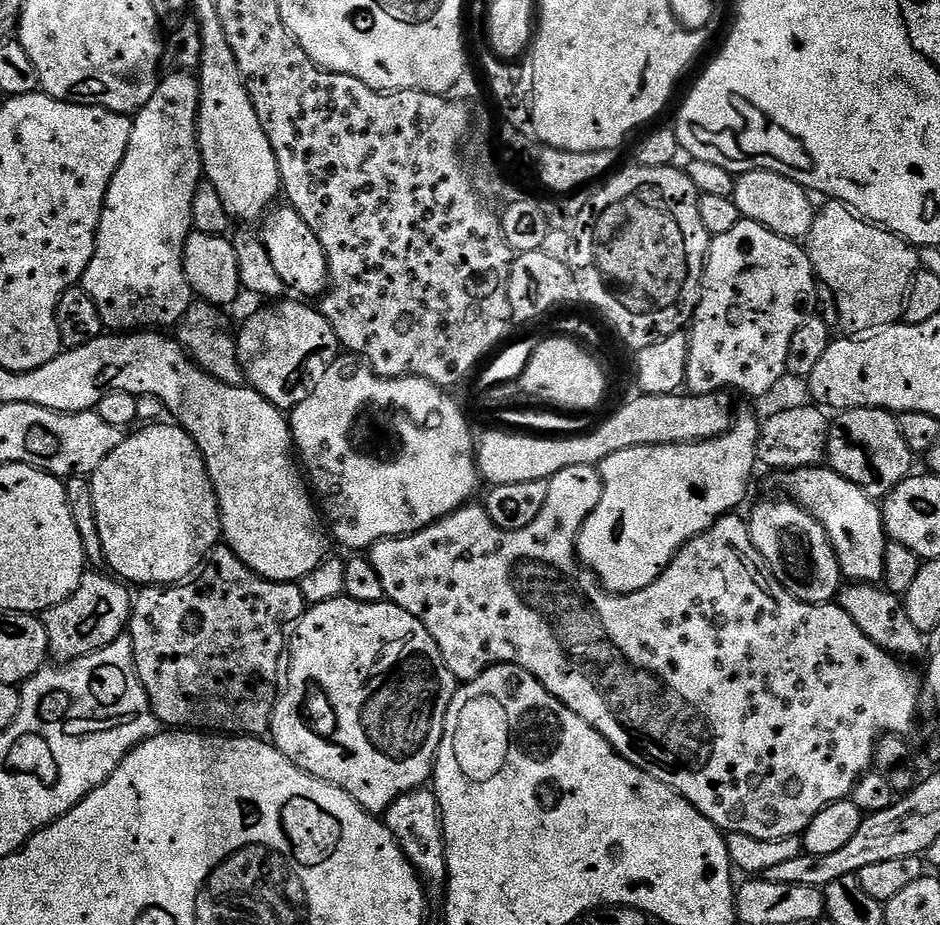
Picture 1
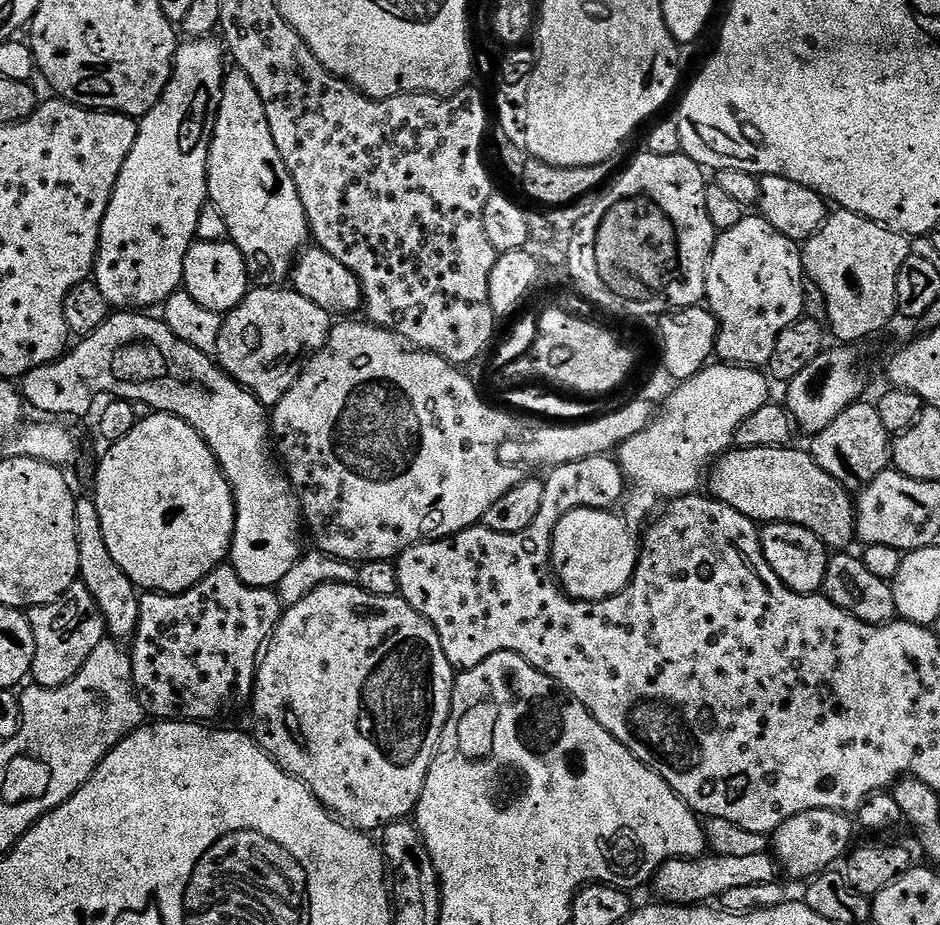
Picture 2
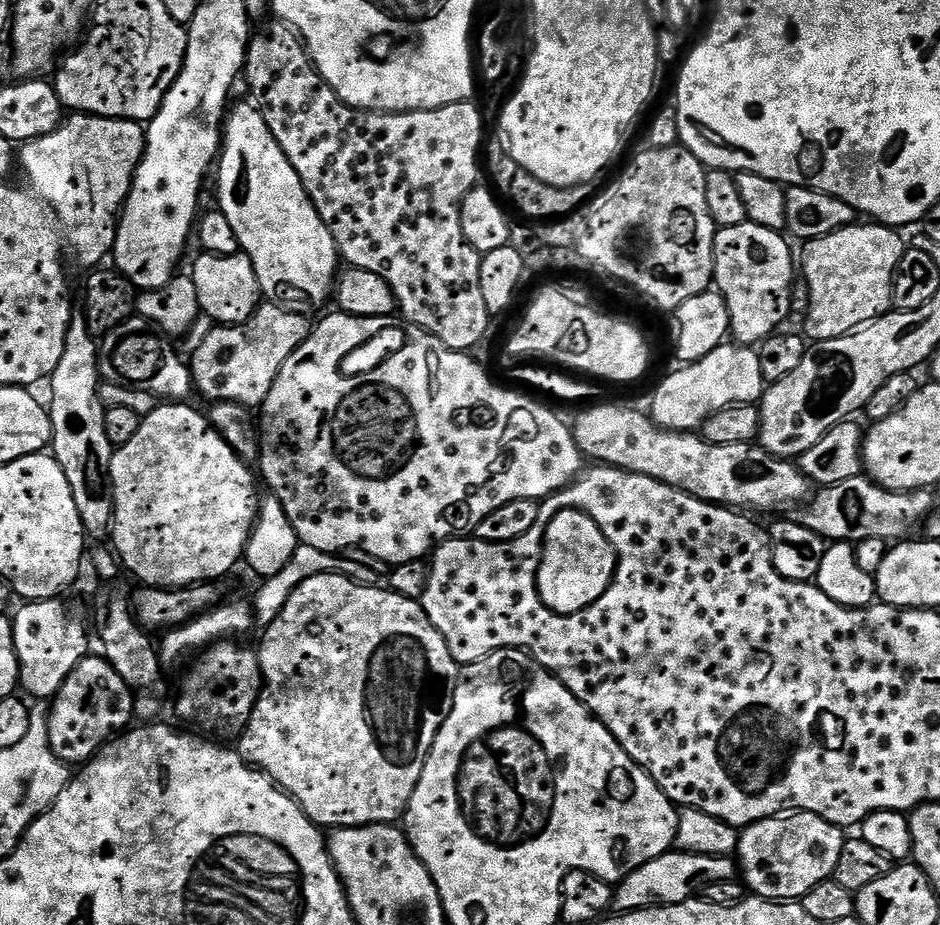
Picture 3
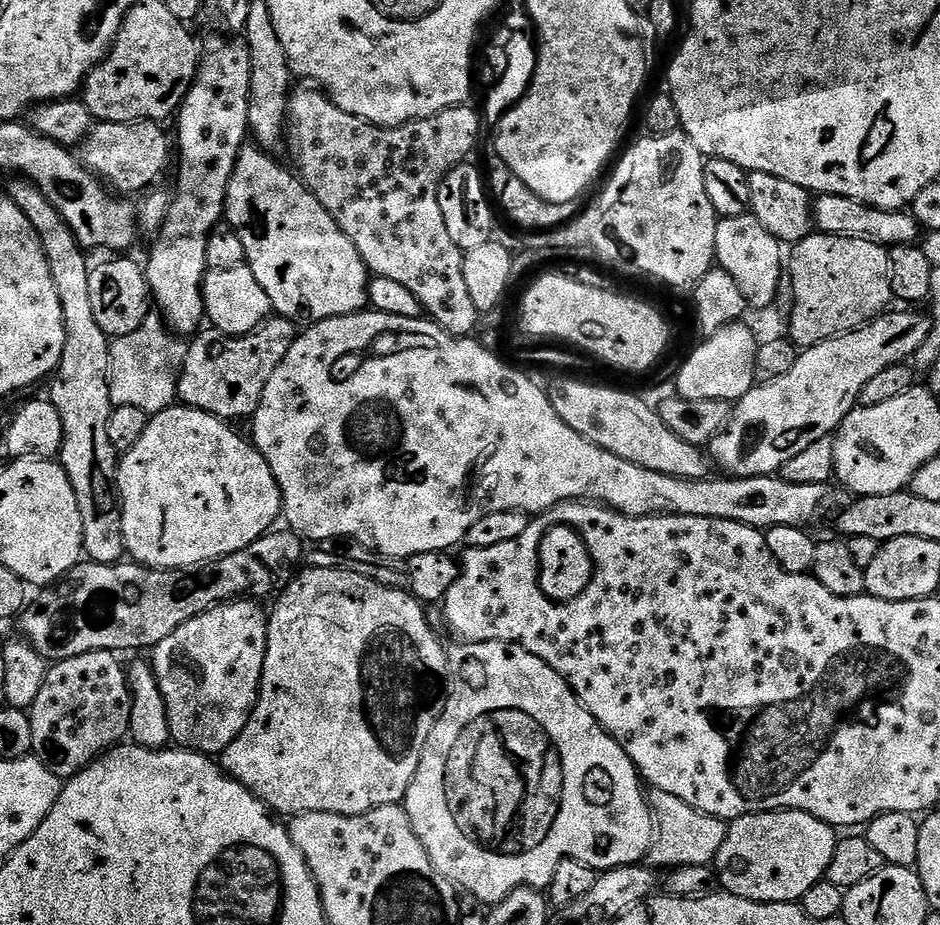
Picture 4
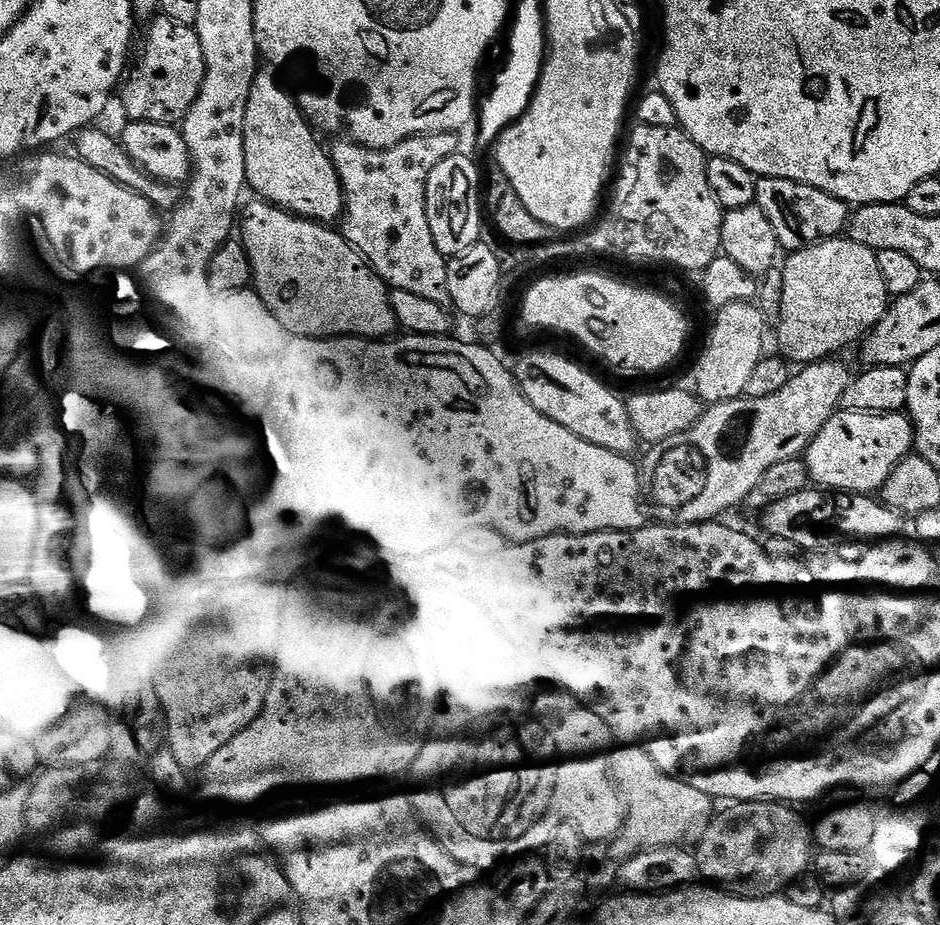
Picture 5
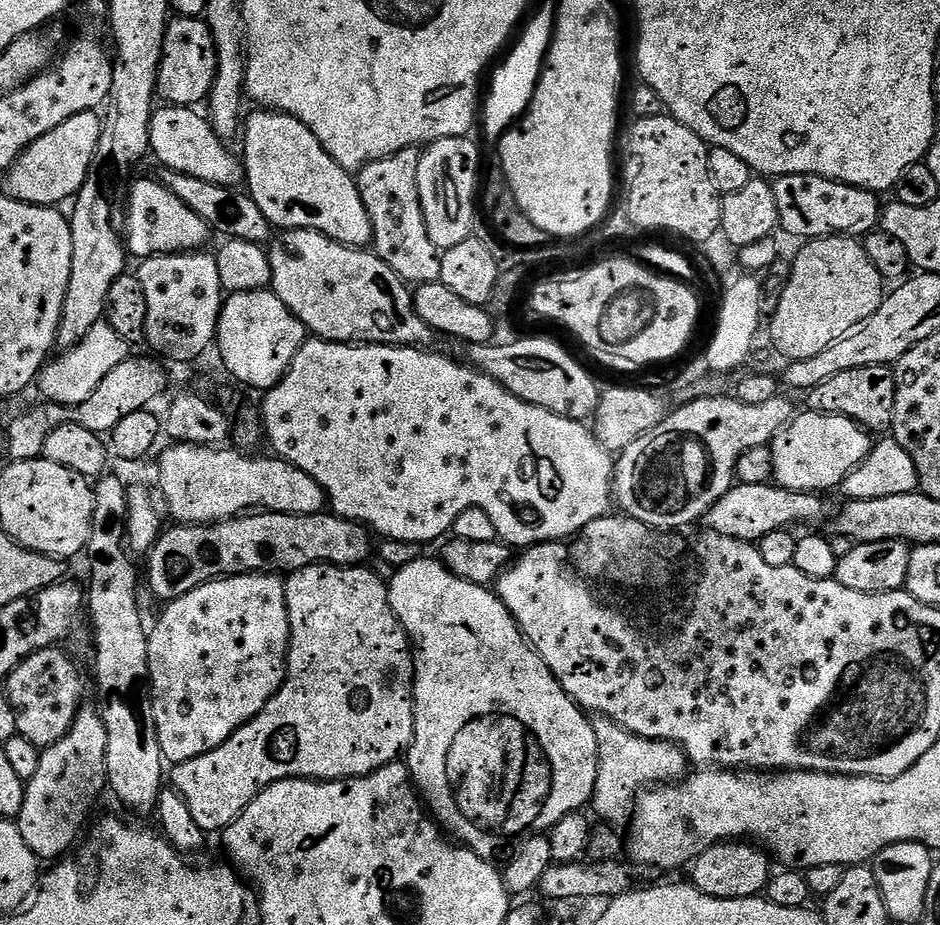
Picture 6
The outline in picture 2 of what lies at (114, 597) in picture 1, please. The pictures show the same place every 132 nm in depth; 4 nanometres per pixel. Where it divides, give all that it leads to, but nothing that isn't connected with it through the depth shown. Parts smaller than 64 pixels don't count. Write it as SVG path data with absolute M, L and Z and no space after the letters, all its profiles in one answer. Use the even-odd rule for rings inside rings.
M79 582L72 584L70 590L66 590L66 594L59 600L27 609L26 615L30 630L34 630L34 662L30 676L37 688L61 688L63 684L68 684L84 669L84 663L90 658L90 654L94 654L94 646L106 639L102 610L98 610L98 602L94 602L86 586Z

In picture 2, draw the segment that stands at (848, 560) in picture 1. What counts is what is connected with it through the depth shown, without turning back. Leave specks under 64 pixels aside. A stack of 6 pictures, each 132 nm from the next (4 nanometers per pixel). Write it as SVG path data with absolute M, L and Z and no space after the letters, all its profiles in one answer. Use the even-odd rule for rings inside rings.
M733 447L711 465L706 480L707 485L712 486L711 495L761 525L797 524L810 530L829 549L847 549L844 547L856 540L853 493L826 474L826 470L814 462L811 451L792 447Z

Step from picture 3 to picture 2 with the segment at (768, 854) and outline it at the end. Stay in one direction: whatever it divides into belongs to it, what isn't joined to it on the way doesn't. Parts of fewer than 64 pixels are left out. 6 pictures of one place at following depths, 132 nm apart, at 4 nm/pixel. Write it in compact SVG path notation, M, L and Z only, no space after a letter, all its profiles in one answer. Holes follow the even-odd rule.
M815 808L814 810L806 810L802 814L792 816L789 820L784 820L782 826L776 829L770 840L770 852L774 857L777 865L792 880L801 880L807 882L822 872L829 871L833 867L835 860L843 861L846 853L853 847L852 841L852 824L854 828L854 820L851 815L835 812L834 810L822 810Z

